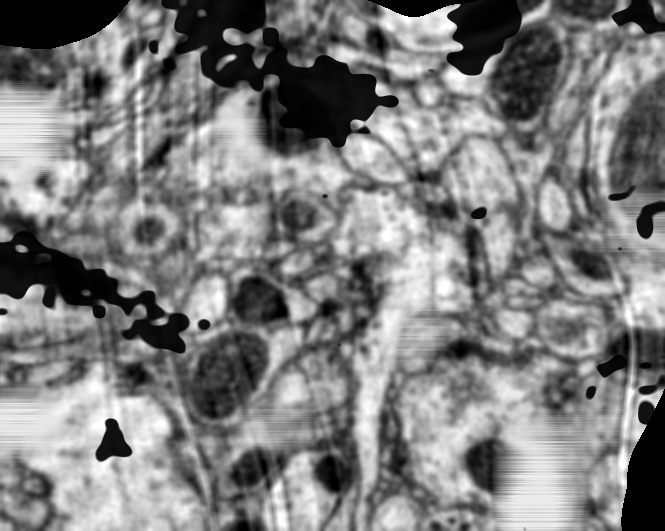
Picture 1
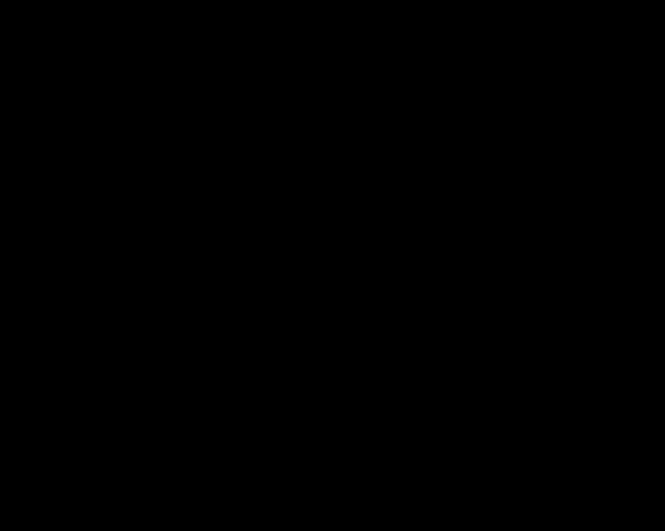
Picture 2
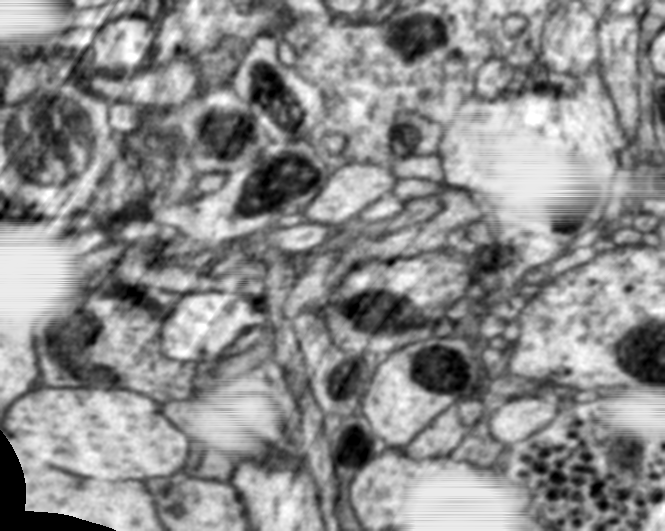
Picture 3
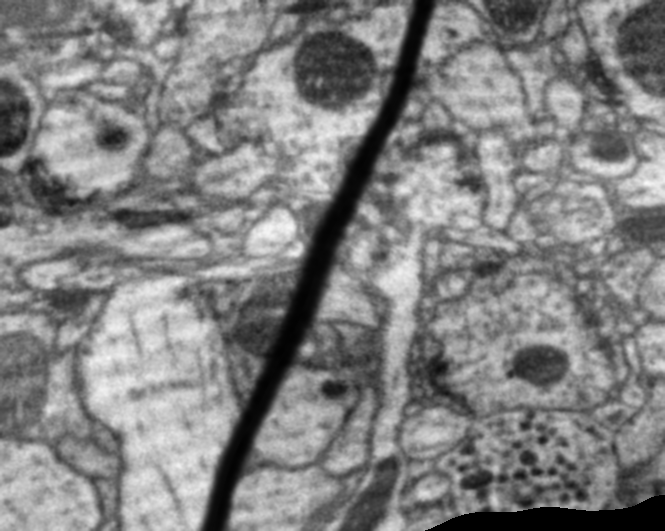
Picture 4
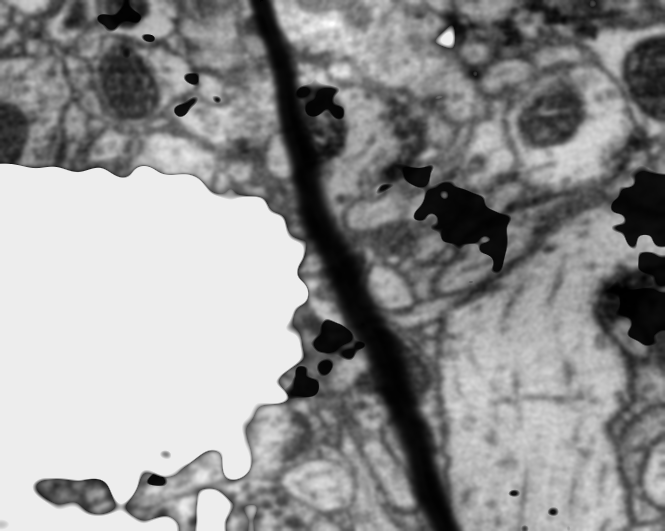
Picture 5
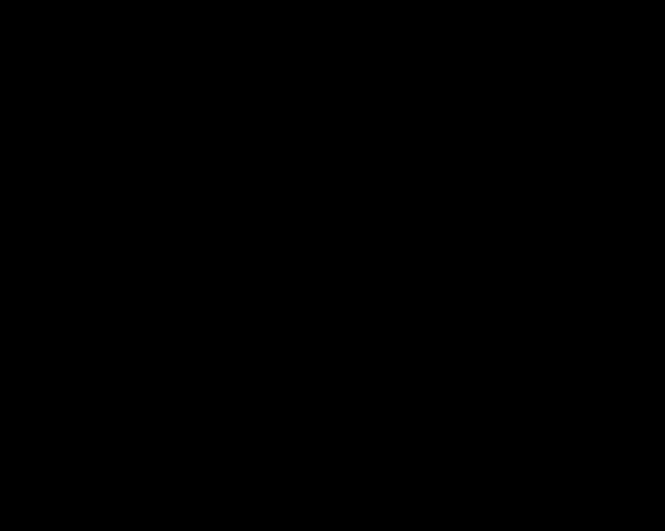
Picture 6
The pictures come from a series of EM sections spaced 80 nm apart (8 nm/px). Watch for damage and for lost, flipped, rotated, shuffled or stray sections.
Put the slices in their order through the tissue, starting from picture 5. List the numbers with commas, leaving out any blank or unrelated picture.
5, 4, 1, 3

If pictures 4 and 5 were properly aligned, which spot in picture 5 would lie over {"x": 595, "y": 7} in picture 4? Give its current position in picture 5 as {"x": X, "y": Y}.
{"x": 52, "y": 97}

